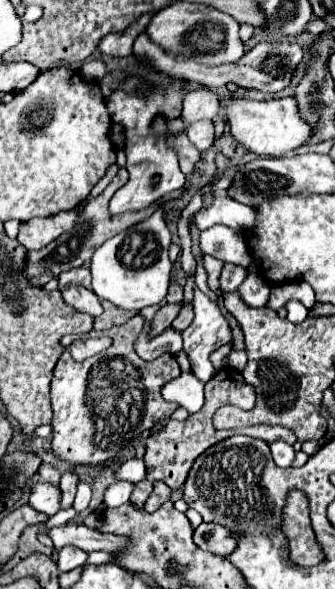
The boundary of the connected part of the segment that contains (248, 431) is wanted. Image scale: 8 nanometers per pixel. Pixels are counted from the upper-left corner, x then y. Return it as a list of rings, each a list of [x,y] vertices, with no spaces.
[[[256,425],[256,427],[246,427],[240,431],[240,435],[248,435],[248,437],[254,437],[254,439],[262,439],[262,441],[268,441],[268,443],[274,443],[278,439],[294,445],[296,437],[290,429],[286,427],[272,427],[272,425]]]

